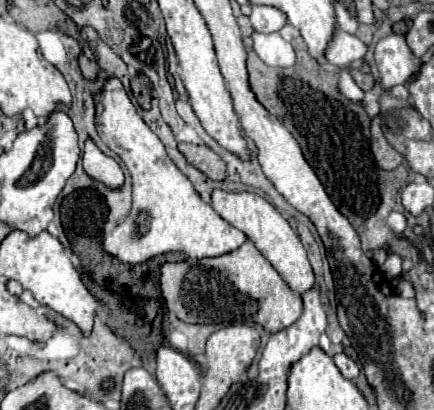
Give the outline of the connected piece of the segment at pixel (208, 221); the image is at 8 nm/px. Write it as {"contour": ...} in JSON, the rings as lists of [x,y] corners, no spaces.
{"contour":[[[110,78],[96,96],[96,128],[100,140],[122,158],[132,174],[132,210],[112,234],[106,234],[106,252],[116,259],[117,283],[123,268],[142,264],[164,252],[184,252],[190,258],[214,258],[234,252],[246,242],[244,232],[220,218],[214,208],[200,200],[192,182],[172,164],[160,138],[146,126],[132,106],[124,86]]]}

